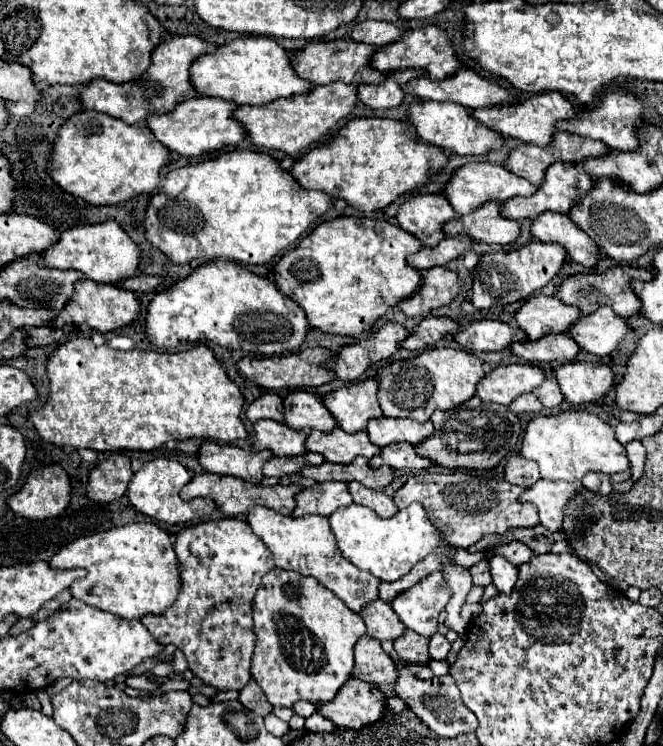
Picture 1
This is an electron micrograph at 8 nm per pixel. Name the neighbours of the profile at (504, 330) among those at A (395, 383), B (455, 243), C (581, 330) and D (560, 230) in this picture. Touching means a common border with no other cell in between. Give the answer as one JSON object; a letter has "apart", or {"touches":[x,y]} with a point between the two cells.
{"A":{"touches":[468,351]},"B":"apart","C":"apart","D":"apart"}

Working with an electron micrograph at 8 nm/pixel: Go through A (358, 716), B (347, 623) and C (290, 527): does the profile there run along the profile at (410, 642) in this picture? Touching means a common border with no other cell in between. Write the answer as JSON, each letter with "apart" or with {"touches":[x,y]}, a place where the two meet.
{"A":"apart","B":"apart","C":"apart"}

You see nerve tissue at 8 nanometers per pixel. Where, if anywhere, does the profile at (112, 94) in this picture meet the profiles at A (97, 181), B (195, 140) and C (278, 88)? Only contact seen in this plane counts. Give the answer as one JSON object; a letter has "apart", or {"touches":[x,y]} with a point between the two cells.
{"A":{"touches":[114,116]},"B":{"touches":[170,110]},"C":{"touches":[189,72]}}

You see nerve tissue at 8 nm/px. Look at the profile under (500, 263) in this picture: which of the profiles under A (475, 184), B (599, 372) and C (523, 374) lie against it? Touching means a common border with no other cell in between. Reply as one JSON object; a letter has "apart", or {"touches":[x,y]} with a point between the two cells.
{"A":"apart","B":"apart","C":"apart"}

